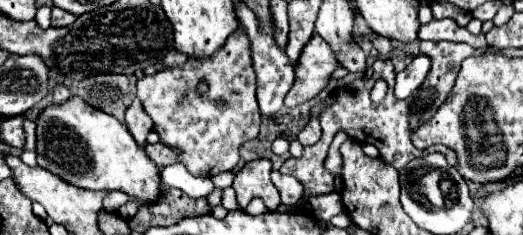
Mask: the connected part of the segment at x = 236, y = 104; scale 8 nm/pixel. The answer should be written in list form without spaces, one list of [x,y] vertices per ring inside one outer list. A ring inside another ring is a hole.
[[[244,28],[236,30],[224,44],[224,48],[216,50],[214,56],[208,58],[190,58],[180,66],[172,66],[172,70],[160,70],[152,76],[142,76],[138,80],[138,100],[142,102],[146,114],[154,122],[154,130],[160,134],[160,142],[172,150],[178,150],[178,162],[188,168],[194,176],[216,176],[220,172],[232,170],[238,164],[238,148],[254,140],[260,132],[260,110],[256,102],[256,74],[250,58],[250,42]],[[206,82],[208,90],[198,92],[198,84]],[[190,112],[190,122],[180,122]]]

